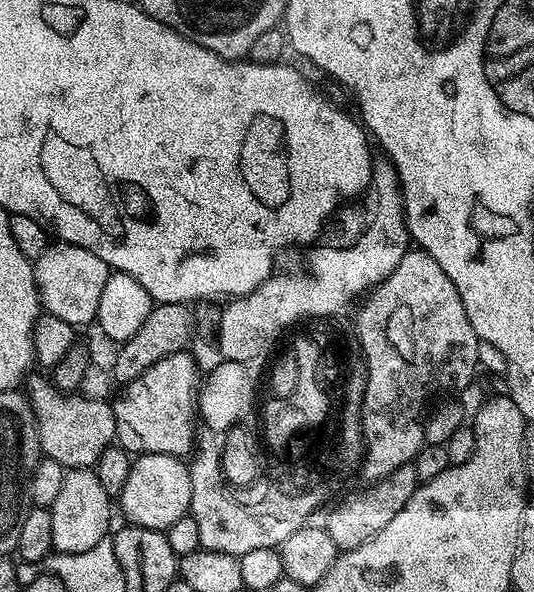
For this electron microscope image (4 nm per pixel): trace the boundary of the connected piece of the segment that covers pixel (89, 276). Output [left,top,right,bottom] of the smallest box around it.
[34,243,111,327]

